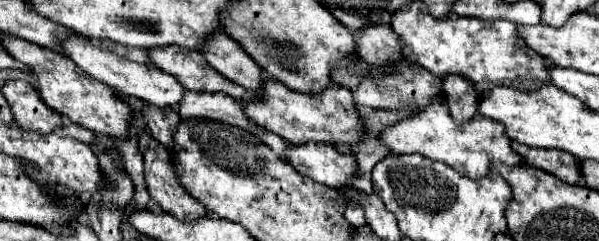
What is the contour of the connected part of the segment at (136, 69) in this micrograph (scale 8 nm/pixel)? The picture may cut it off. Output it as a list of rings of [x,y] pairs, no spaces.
[[[74,33],[70,39],[66,39],[66,43],[62,43],[62,47],[64,47],[66,55],[70,59],[74,59],[74,63],[78,67],[82,67],[82,71],[86,71],[90,77],[106,83],[108,87],[112,87],[122,97],[132,97],[132,99],[156,105],[160,109],[176,107],[176,105],[180,105],[180,101],[184,97],[184,87],[172,75],[168,75],[168,73],[164,73],[152,65],[140,65],[140,63],[128,61],[116,53],[102,51],[92,41],[88,41],[86,37],[82,37],[78,33]]]

